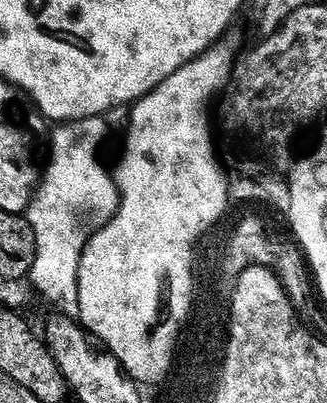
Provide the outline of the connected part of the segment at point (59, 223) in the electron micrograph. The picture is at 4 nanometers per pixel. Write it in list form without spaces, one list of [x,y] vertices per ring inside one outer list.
[[[105,116],[85,117],[79,121],[67,121],[53,126],[54,134],[50,137],[50,162],[45,162],[38,178],[38,188],[24,214],[26,222],[32,227],[36,239],[36,255],[28,274],[28,282],[57,312],[66,317],[77,318],[78,315],[78,264],[80,255],[86,246],[91,230],[85,229],[88,219],[105,223],[118,210],[118,188],[108,165],[102,162],[98,152],[106,141]]]

